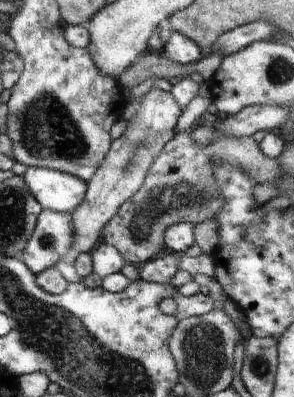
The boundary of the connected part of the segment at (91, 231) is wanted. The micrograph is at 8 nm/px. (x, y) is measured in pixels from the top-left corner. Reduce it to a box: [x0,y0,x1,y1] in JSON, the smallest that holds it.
[53,86,180,283]

